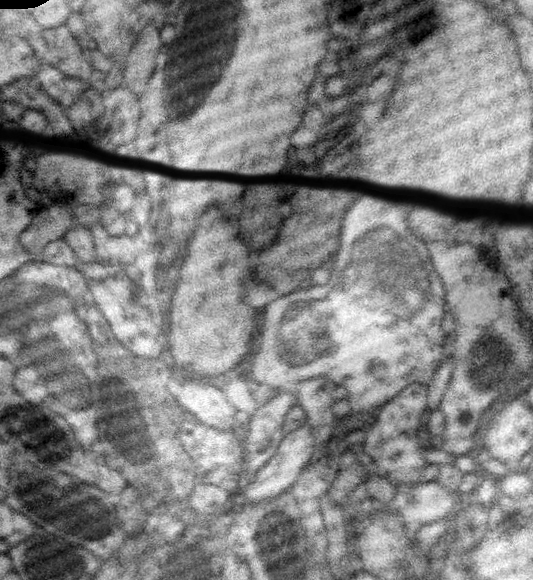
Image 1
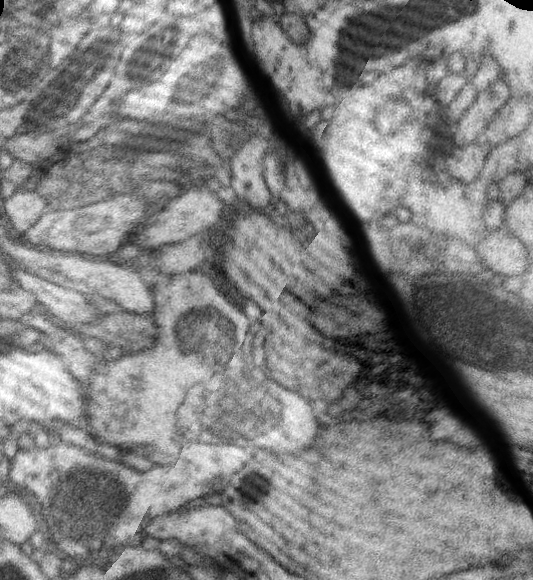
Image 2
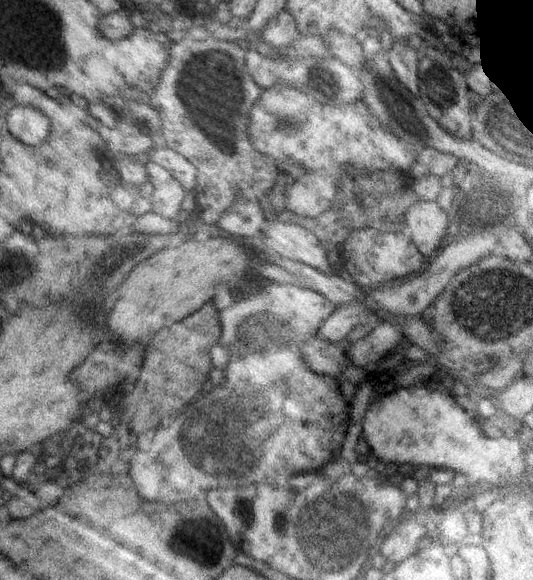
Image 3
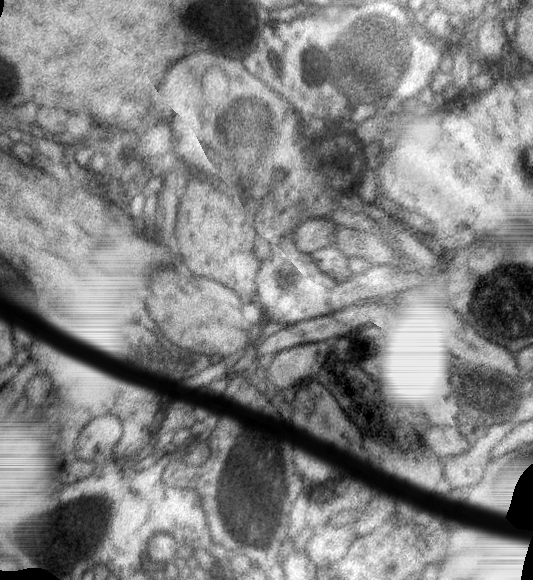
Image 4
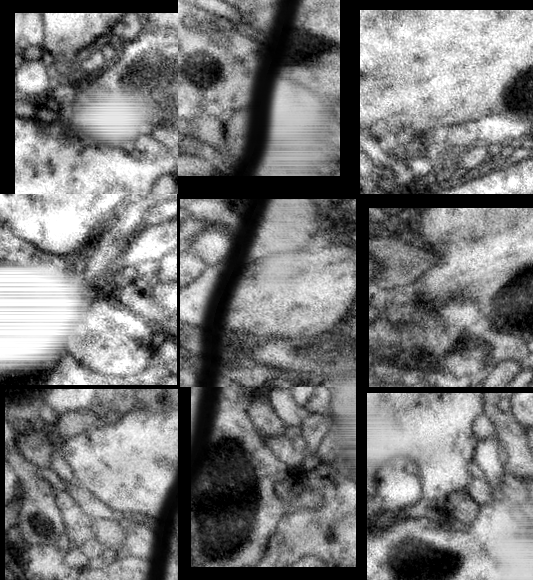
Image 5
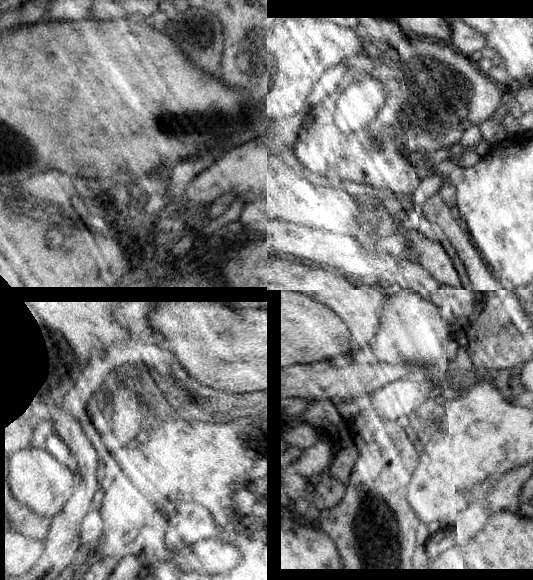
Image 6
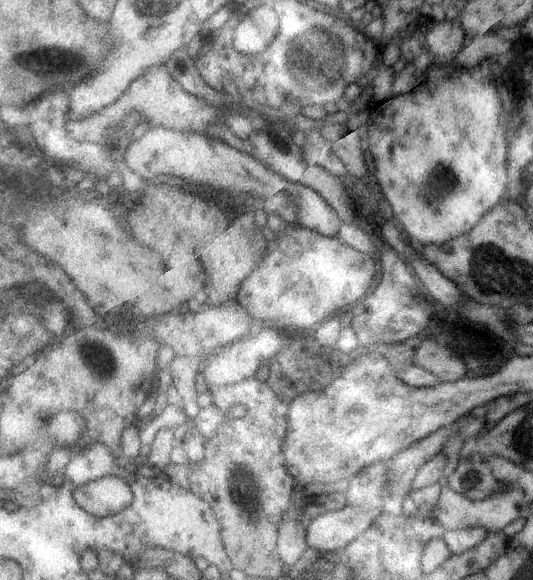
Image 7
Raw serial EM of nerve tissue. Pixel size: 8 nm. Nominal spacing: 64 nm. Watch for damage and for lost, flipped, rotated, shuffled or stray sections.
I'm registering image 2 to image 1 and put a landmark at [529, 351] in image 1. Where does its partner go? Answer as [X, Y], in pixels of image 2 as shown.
[83, 545]

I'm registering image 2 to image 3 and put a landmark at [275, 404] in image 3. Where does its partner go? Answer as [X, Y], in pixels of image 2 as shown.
[186, 398]

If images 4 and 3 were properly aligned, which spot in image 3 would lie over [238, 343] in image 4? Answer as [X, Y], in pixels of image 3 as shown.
[208, 254]

